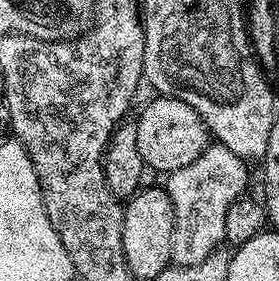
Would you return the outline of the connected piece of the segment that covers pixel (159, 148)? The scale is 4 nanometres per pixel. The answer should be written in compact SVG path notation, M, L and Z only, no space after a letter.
M161 94L153 98L155 100L148 101L136 117L136 150L140 150L140 158L147 169L155 168L161 174L169 174L180 170L180 166L188 166L188 162L196 162L196 158L210 147L212 137L200 114L196 114L188 102Z

